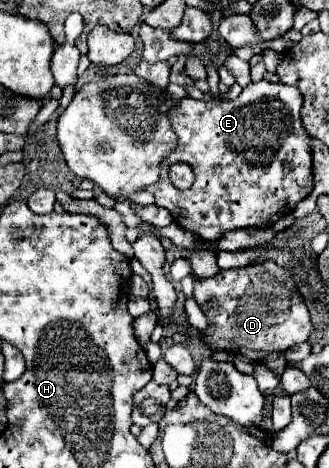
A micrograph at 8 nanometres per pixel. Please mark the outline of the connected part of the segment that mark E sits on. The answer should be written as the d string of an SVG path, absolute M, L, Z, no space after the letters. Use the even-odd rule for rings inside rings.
M249 83L237 99L221 101L199 101L191 97L179 99L169 109L169 123L179 137L177 147L163 159L159 181L147 185L145 191L155 195L155 205L171 211L173 221L187 231L197 233L199 237L213 241L219 239L229 229L241 227L271 227L283 215L291 215L295 205L305 199L313 189L313 149L311 137L301 121L301 103L303 95L297 87L283 83ZM175 161L185 161L195 171L195 183L187 191L179 191L171 185L167 171Z

